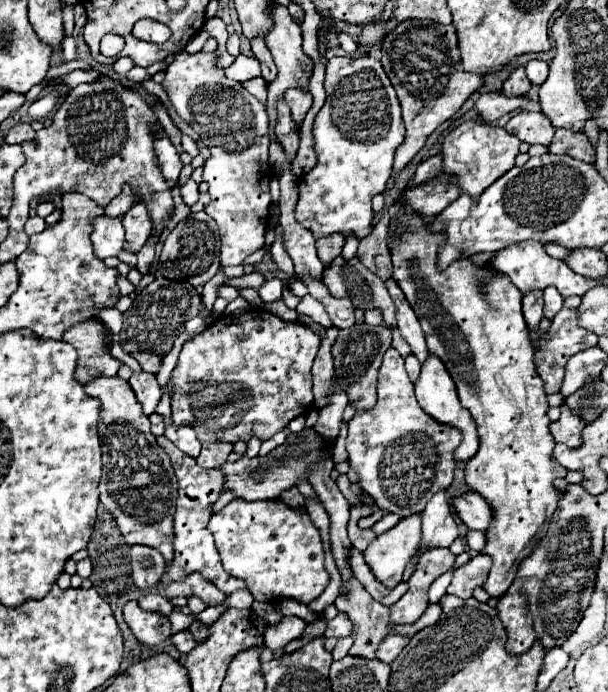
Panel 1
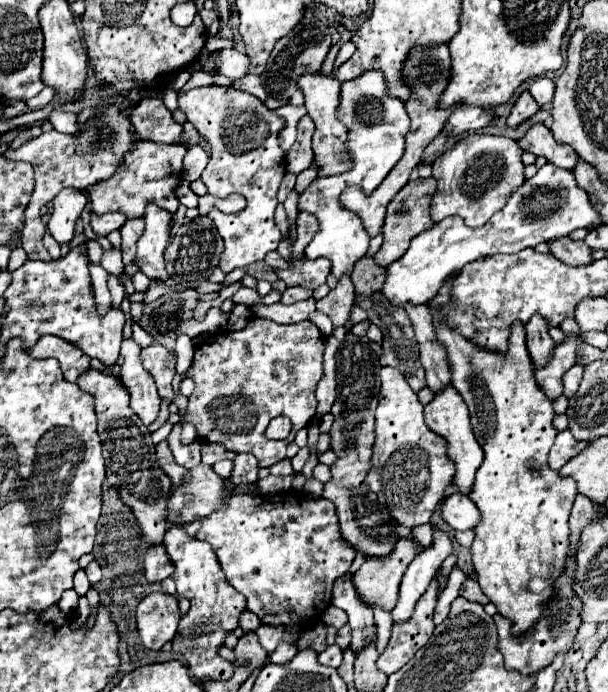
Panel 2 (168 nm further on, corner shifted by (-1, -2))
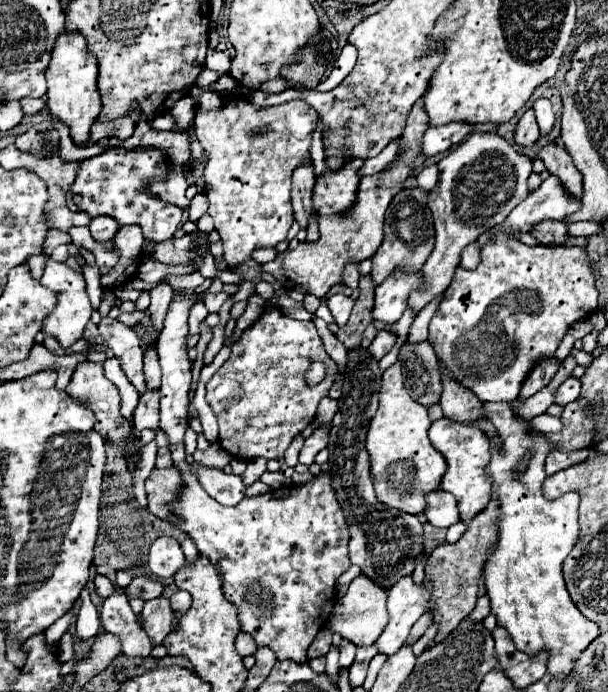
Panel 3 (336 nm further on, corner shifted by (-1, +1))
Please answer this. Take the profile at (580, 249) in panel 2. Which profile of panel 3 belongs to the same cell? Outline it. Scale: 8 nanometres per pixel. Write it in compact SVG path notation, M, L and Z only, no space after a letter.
M540 221L538 225L534 225L532 237L540 245L564 245L568 239L566 231L568 225L564 221Z

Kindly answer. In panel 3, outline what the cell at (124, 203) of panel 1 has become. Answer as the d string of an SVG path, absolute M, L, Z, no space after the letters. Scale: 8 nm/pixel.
M106 215L96 217L96 219L92 219L92 223L90 223L90 233L92 233L94 241L98 241L98 243L110 241L110 239L116 235L116 231L118 231L118 223L116 223L114 219L106 217Z

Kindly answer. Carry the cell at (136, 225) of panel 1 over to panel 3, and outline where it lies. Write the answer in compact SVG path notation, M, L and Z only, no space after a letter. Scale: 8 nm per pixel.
M128 225L128 227L120 227L112 241L120 251L120 259L100 279L102 287L110 287L110 289L124 285L128 279L132 279L136 275L136 271L142 263L144 235L142 235L142 229L138 225Z

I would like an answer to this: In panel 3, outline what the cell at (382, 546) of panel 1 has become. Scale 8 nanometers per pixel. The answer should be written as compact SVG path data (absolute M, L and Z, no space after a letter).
M364 575L356 577L350 583L348 593L344 597L340 597L332 609L332 617L328 619L330 631L338 633L342 639L346 639L358 647L368 647L368 645L376 643L376 639L380 637L380 633L384 631L384 627L388 623L386 597L388 597L388 593L384 589L380 589L378 585L374 585L374 581L370 581Z

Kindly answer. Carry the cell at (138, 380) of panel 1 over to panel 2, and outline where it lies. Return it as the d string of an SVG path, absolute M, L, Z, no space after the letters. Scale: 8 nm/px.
M124 340L120 354L124 356L120 378L130 390L130 408L148 426L156 420L160 410L160 396L158 396L154 378L148 370L144 370L138 356L140 346L134 340Z

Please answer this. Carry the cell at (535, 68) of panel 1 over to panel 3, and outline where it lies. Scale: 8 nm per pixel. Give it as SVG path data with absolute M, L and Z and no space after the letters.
M540 97L538 101L534 101L534 107L532 107L532 109L536 111L536 121L538 121L540 133L542 133L542 135L548 135L548 133L552 131L552 127L554 127L554 121L556 121L552 103L550 103L548 99Z

